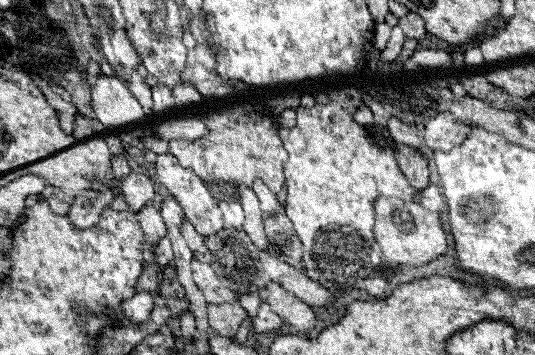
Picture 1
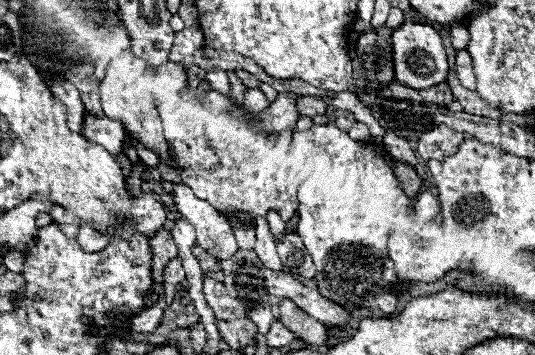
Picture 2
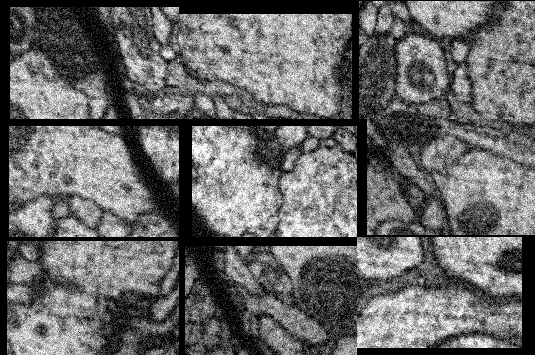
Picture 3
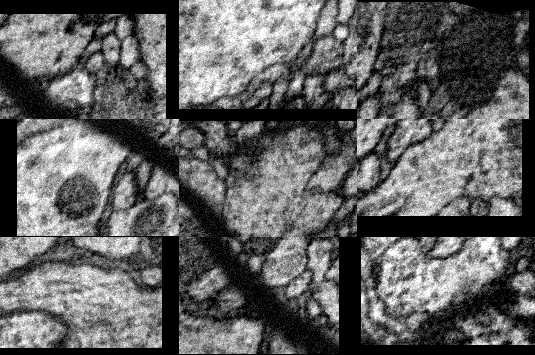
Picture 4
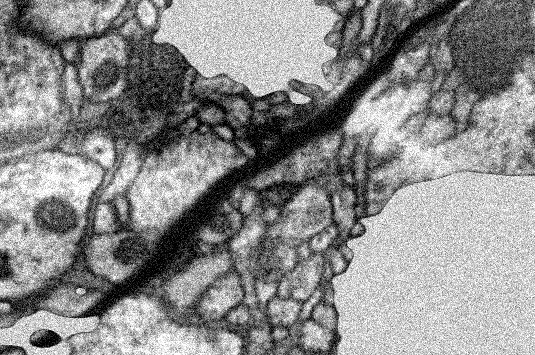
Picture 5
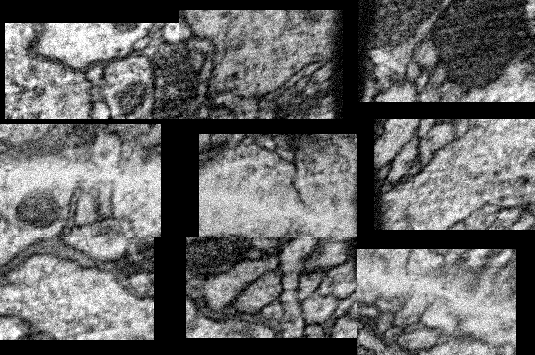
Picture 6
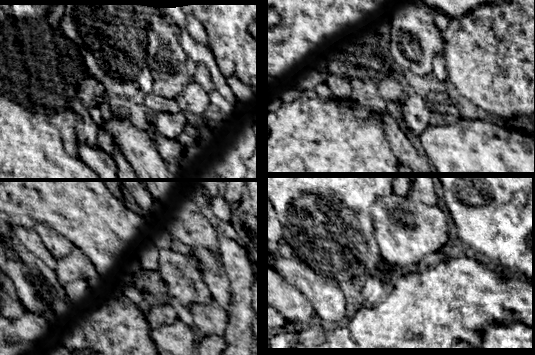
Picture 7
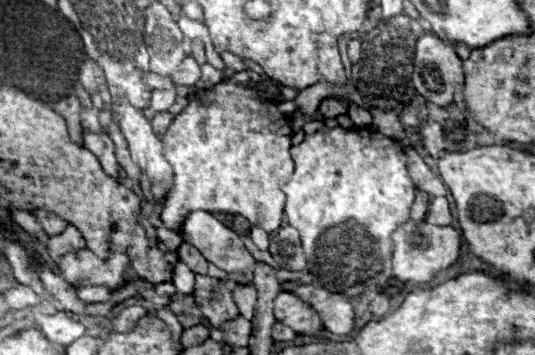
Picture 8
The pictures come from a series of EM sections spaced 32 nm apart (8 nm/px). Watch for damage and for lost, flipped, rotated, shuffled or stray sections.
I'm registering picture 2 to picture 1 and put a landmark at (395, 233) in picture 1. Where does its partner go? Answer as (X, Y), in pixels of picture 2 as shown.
(408, 247)

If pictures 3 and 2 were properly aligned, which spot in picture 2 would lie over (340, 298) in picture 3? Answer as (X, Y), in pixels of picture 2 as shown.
(362, 282)

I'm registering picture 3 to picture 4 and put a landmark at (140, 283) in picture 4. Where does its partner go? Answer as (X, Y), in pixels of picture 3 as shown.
(358, 312)

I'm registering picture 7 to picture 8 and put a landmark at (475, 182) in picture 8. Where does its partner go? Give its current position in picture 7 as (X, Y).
(461, 161)

